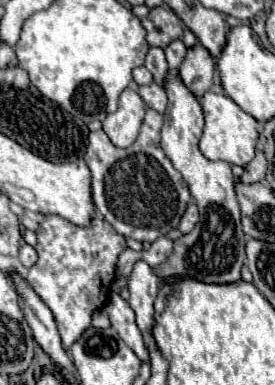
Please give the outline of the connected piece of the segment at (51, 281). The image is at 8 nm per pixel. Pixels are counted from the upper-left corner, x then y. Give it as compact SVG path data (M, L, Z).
M44 215L44 221L36 229L36 237L38 261L28 269L26 281L54 313L62 345L70 351L72 343L90 327L92 313L106 303L110 285L116 277L116 261L126 249L126 241L102 215L94 215L88 227L78 227L58 215Z

